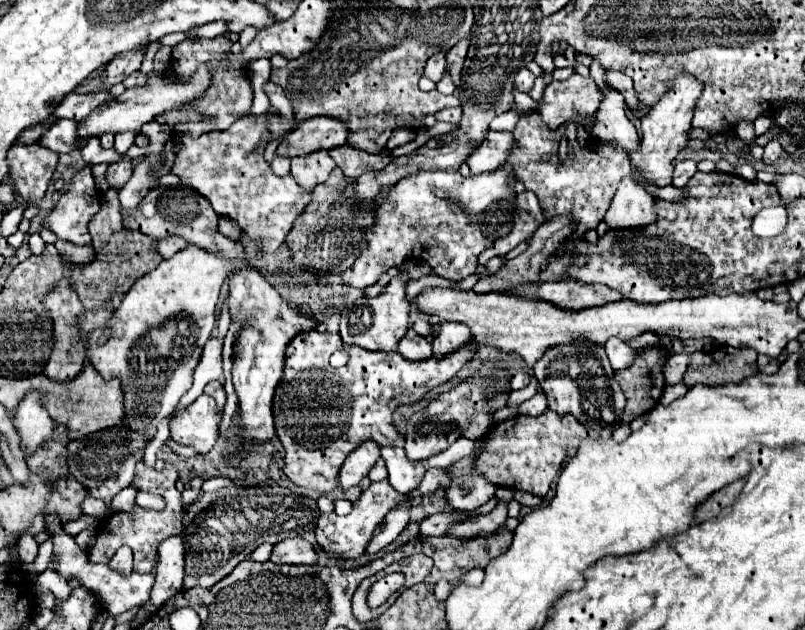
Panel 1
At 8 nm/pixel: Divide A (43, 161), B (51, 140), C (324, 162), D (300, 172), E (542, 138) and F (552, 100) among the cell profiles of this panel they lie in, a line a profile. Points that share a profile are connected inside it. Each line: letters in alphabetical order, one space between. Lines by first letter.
A
B
C D
E
F

